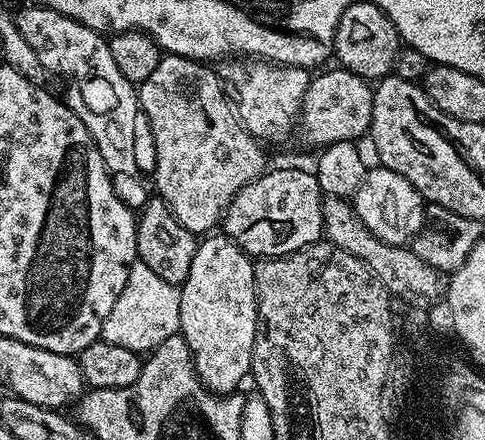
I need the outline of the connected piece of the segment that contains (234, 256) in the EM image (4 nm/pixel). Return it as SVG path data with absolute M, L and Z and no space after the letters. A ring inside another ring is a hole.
M213 233L200 240L191 272L180 286L180 334L193 352L197 375L214 394L232 394L252 370L254 338L257 336L257 292L254 289L254 262L227 235Z

